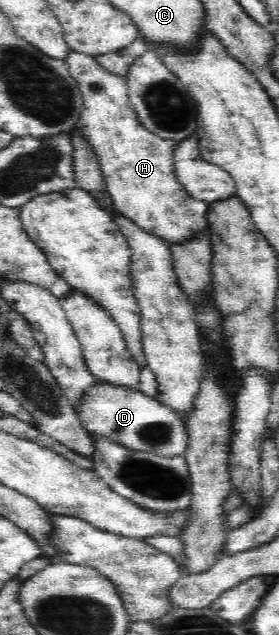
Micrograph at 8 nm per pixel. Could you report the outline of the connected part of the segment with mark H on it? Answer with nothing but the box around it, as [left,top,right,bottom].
[67,51,213,248]

